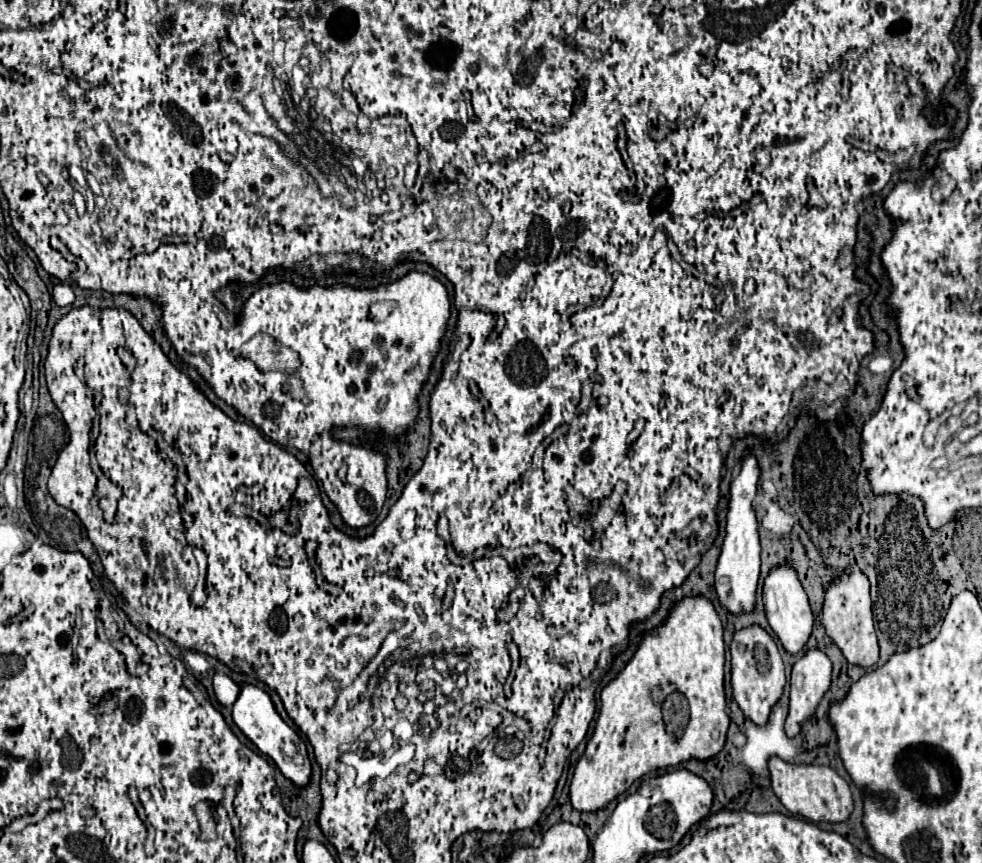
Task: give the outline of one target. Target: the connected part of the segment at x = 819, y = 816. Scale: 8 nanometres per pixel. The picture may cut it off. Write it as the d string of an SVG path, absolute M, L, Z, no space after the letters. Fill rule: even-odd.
M772 756L768 770L774 794L792 814L798 814L810 822L844 822L854 810L848 782L830 766L802 766L802 770L798 770L796 764L788 764Z

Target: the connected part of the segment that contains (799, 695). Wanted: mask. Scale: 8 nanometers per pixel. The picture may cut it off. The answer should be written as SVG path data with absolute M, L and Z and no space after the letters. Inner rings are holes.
M810 650L792 668L790 678L790 714L786 734L798 736L802 724L816 716L816 708L832 684L832 662L820 650Z

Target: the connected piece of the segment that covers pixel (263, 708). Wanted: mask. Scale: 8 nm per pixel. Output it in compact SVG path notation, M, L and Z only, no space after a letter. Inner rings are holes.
M242 686L242 692L238 696L238 700L232 706L232 720L234 724L256 744L256 748L270 756L274 760L274 764L280 768L280 772L292 780L296 786L306 786L310 782L312 770L310 770L310 760L308 760L308 752L306 752L306 744L302 742L302 738L296 734L294 728L290 728L280 714L276 712L270 696L256 688L256 686Z

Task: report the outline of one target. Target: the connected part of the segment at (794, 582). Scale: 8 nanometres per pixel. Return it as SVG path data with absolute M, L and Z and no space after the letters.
M788 562L768 574L768 578L764 580L762 598L764 598L768 622L770 622L772 630L774 630L774 634L776 634L776 638L780 640L780 644L784 646L784 650L788 654L796 656L806 646L806 642L810 638L814 616L812 616L806 592L804 592L804 588L802 588L796 572L792 570L792 566Z

